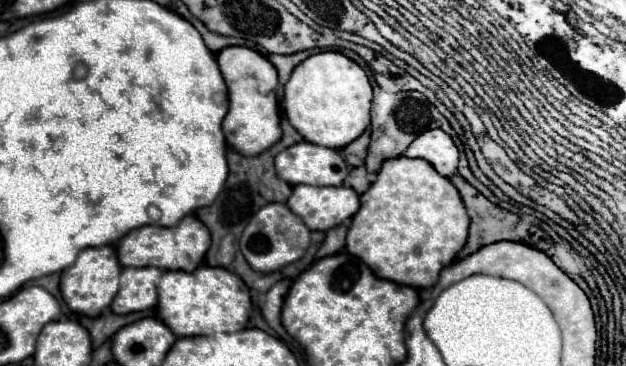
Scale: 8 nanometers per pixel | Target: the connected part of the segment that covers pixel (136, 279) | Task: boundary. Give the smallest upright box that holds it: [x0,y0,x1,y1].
[111,267,163,315]

